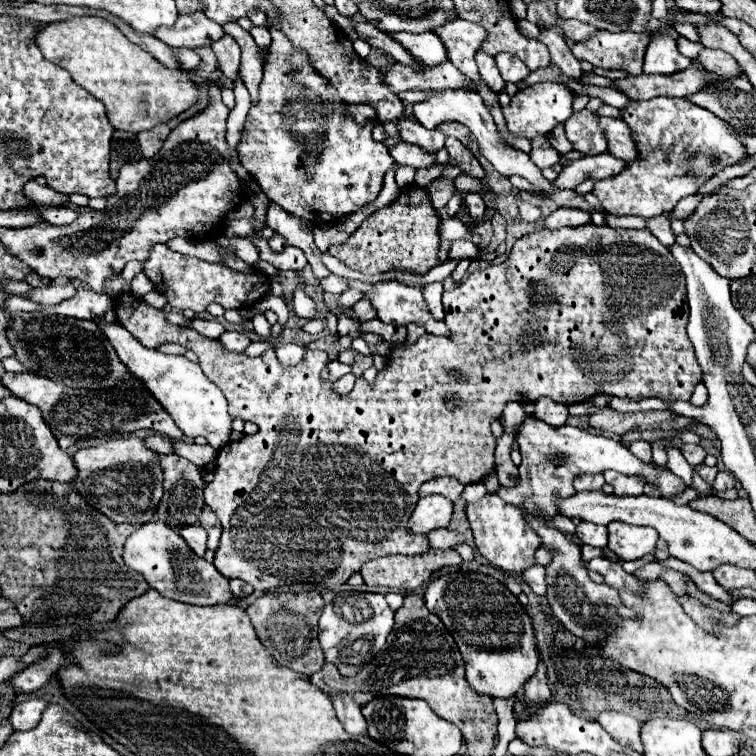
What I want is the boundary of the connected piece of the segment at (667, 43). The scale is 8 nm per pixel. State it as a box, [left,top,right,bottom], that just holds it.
[645,32,691,74]

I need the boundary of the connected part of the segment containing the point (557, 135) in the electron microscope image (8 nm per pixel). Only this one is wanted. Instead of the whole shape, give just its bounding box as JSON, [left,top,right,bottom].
[549,124,573,152]

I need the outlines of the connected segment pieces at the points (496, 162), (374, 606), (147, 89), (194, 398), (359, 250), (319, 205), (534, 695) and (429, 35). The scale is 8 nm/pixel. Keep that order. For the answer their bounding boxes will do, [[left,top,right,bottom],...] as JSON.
[[415,90,593,212],[319,590,393,676],[35,16,199,134],[93,316,231,448],[329,184,441,274],[237,22,395,224],[525,660,553,706],[391,32,447,66]]

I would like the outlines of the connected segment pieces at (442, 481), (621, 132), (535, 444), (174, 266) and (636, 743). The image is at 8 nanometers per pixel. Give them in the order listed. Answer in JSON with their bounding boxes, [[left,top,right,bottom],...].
[[419,476,465,502],[599,118,635,160],[515,416,685,518],[143,244,271,312],[597,712,643,752]]

